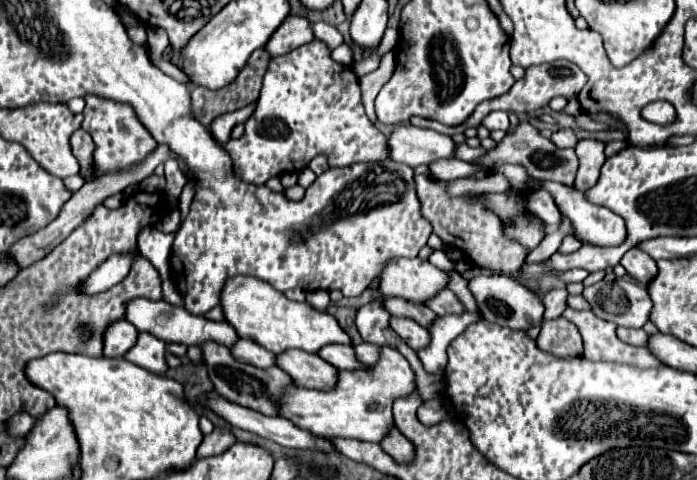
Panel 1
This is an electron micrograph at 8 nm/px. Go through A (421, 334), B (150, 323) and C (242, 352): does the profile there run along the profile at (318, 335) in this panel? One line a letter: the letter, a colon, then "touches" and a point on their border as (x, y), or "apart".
A: apart
B: touches (231, 327)
C: touches (259, 345)

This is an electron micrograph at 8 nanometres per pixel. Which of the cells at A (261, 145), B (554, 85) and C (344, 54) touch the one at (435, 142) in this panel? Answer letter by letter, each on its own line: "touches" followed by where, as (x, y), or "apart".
A: touches (386, 148)
B: touches (431, 129)
C: apart

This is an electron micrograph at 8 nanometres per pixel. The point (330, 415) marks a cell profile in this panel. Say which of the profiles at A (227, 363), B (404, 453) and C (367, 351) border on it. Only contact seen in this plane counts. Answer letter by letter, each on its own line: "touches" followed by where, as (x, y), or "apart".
A: touches (280, 397)
B: touches (387, 433)
C: touches (376, 359)

